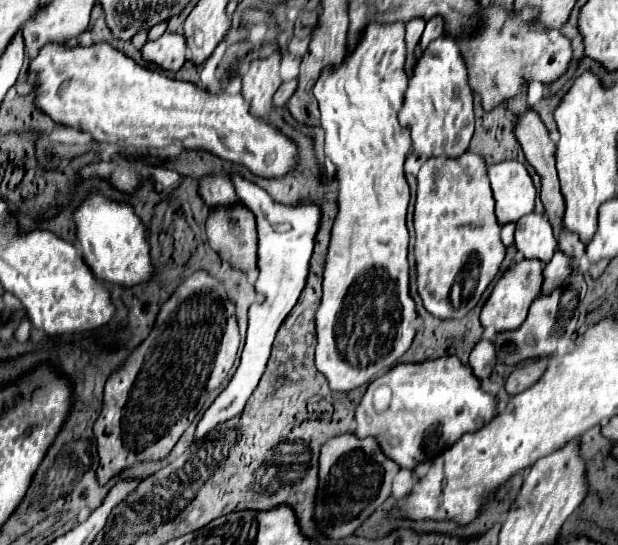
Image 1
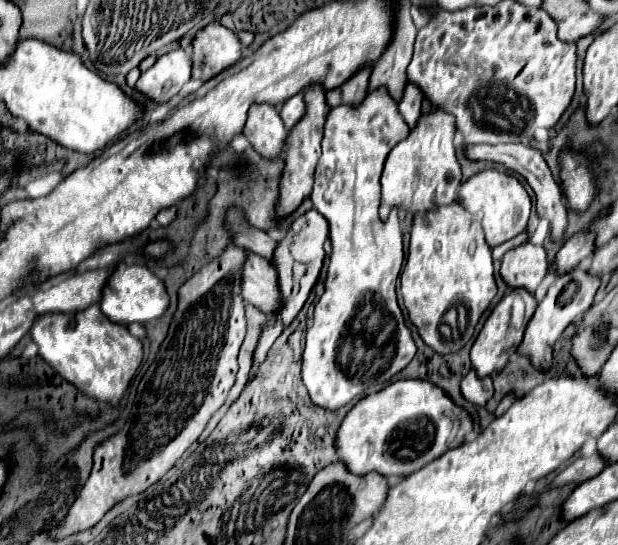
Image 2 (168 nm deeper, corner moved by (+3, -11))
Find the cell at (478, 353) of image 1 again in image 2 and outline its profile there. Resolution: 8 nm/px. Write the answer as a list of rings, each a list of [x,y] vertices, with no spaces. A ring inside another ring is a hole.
[[[470,370],[462,380],[462,396],[472,402],[474,406],[486,406],[486,402],[492,398],[492,378],[478,378],[474,370]]]

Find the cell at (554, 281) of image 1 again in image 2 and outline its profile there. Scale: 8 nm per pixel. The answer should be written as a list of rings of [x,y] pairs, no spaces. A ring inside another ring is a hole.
[[[582,230],[572,238],[568,238],[568,242],[560,248],[556,256],[556,276],[562,272],[570,272],[570,268],[576,268],[582,258],[590,256],[594,252],[592,250],[594,242],[596,242],[596,234],[588,230]]]

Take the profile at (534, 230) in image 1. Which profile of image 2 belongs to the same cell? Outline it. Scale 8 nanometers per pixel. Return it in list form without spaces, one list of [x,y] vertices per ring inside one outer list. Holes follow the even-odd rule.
[[[532,242],[522,244],[504,254],[500,276],[510,288],[526,288],[534,294],[536,286],[542,282],[548,270],[544,246],[534,246]]]

